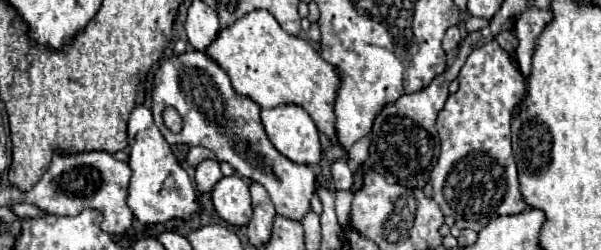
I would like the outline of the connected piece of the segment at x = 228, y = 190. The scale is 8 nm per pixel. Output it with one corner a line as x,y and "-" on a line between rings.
240,176
222,178
212,190
212,204
222,220
232,226
246,226
252,218
248,184

